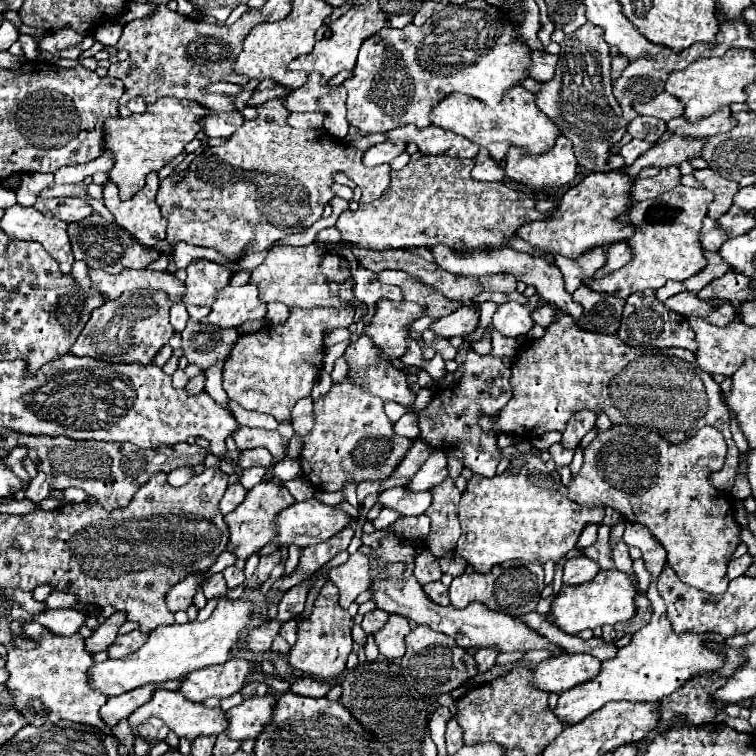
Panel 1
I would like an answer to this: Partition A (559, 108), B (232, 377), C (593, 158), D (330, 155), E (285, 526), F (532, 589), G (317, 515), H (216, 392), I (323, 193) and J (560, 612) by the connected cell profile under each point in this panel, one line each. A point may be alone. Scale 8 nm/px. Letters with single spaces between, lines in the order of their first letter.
A C
B
D I
E G
F
H
J

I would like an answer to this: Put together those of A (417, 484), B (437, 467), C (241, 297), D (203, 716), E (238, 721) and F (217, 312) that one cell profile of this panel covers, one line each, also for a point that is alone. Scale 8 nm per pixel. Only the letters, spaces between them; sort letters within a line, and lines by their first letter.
A B
C F
D
E

